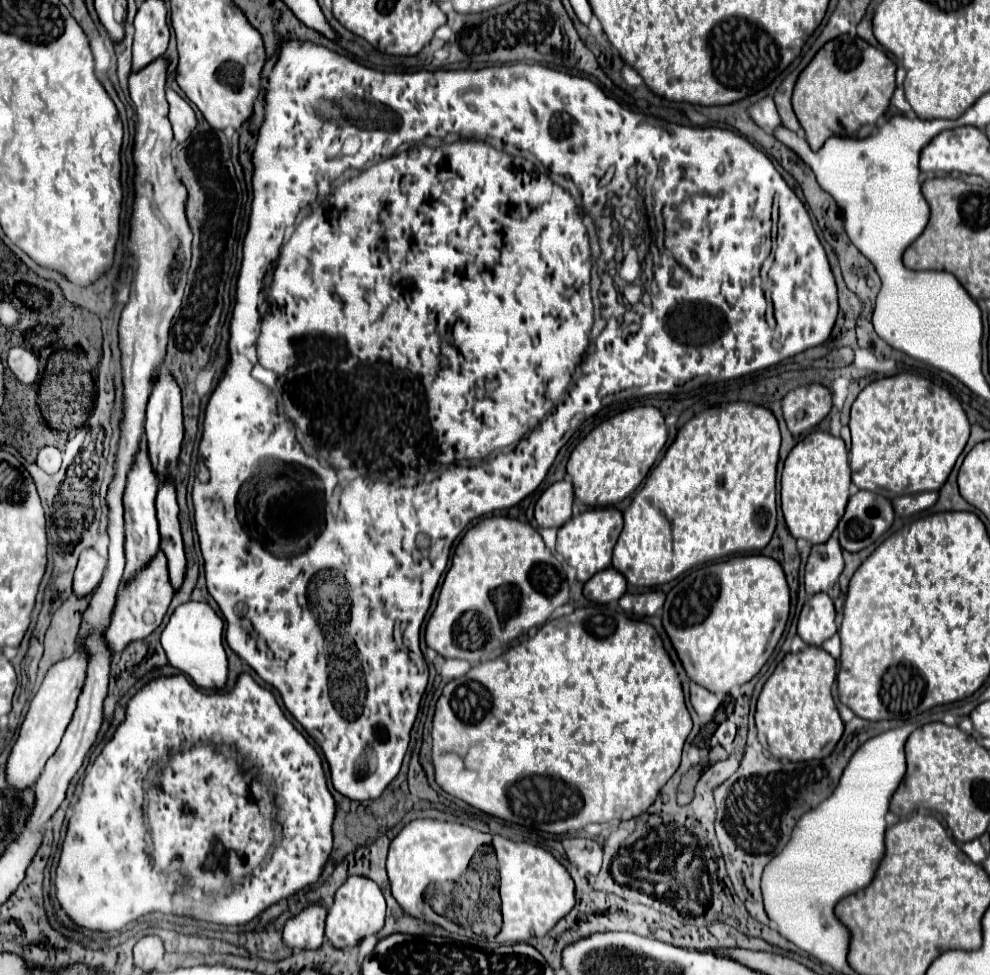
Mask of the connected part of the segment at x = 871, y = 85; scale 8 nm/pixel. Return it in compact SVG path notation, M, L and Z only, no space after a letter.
M840 34L838 38L826 42L810 60L810 64L800 72L792 92L792 108L800 126L806 132L806 140L810 148L818 150L830 136L866 138L874 130L876 120L886 112L890 104L892 92L896 88L894 74L896 74L896 64L884 52L870 46L866 40L858 36L852 38L850 34Z

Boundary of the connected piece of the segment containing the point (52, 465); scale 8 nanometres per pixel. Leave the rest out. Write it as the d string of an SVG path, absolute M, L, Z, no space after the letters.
M46 446L38 452L38 458L36 458L36 464L48 472L48 474L56 474L62 466L62 452L54 446Z

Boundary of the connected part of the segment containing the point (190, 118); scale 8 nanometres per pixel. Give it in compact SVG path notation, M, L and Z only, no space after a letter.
M166 88L166 100L170 104L168 118L170 118L170 124L172 124L172 130L174 130L174 140L184 142L196 126L194 110L190 108L190 104L180 94L176 94L170 88Z

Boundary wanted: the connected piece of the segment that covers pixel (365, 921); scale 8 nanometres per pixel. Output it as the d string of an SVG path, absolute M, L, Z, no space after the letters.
M350 876L334 896L332 910L328 912L326 918L326 938L334 948L356 946L366 936L378 934L382 930L384 914L386 914L386 902L378 886L372 884L372 880L364 880L362 876Z

